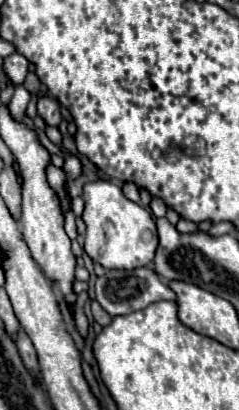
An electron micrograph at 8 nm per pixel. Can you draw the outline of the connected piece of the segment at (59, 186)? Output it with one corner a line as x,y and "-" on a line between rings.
49,165
49,167
47,167
47,179
49,179
49,185
59,193
61,203
63,203
63,209
67,211
69,205
67,205
67,201
65,201
65,191
63,191
63,183
65,183
65,175
63,175
63,171
57,169
55,165

